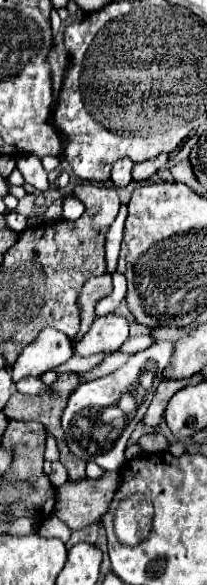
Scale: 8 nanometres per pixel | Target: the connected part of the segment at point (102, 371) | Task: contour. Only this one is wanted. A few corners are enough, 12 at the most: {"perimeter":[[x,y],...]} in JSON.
{"perimeter":[[132,354],[107,355],[99,365],[77,373],[81,383],[105,377],[119,369]]}

